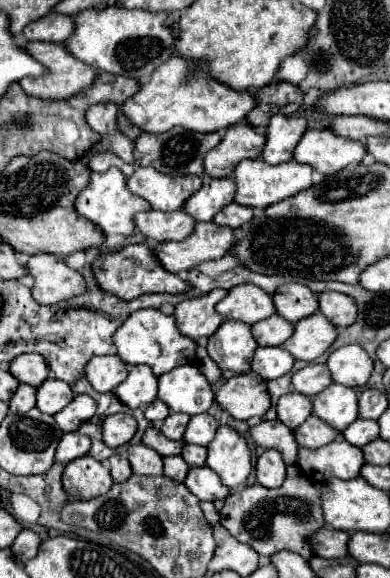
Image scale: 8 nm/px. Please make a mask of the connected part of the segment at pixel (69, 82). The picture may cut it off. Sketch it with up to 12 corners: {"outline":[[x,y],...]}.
{"outline":[[64,44],[24,46],[48,68],[24,78],[26,94],[68,100],[96,80],[92,66],[78,62]]}

